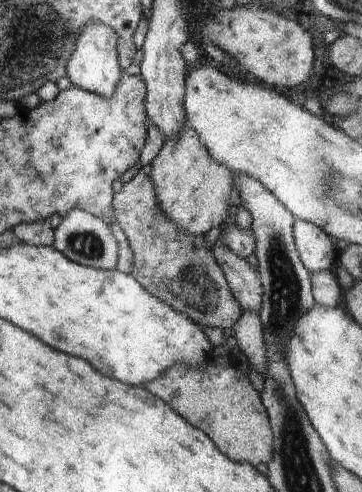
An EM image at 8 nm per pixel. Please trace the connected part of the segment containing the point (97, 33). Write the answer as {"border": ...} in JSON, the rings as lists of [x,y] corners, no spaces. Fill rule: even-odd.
{"border":[[[99,22],[86,24],[84,30],[80,32],[78,40],[76,40],[76,50],[66,65],[66,75],[71,83],[78,88],[98,94],[102,98],[114,96],[118,82],[122,78],[122,68],[117,53],[117,40],[118,35],[113,26]]]}

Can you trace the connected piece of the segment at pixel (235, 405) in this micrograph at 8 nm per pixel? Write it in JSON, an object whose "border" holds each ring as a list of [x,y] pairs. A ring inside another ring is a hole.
{"border":[[[214,361],[195,369],[175,364],[156,380],[142,384],[142,388],[162,398],[176,414],[206,432],[230,460],[250,462],[252,466],[272,460],[272,428],[259,395],[257,379],[246,376],[234,362],[228,368]]]}

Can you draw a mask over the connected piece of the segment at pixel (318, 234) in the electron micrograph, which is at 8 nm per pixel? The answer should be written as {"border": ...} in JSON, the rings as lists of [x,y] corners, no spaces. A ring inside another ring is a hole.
{"border":[[[294,218],[292,230],[298,254],[308,272],[330,271],[338,251],[326,232],[315,224],[298,218]]]}

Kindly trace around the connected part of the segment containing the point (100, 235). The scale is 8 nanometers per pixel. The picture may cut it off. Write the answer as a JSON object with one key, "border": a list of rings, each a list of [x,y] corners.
{"border":[[[76,208],[68,212],[68,216],[64,216],[60,225],[53,231],[54,240],[52,246],[66,256],[68,260],[106,271],[116,269],[118,244],[110,225],[107,225],[103,218],[94,216],[86,212],[86,210]]]}

